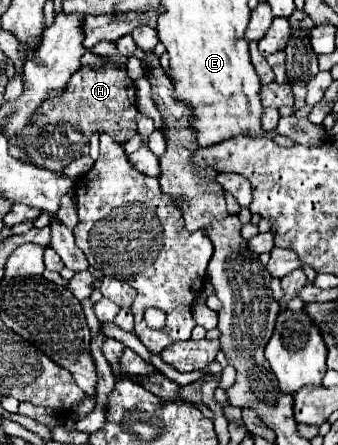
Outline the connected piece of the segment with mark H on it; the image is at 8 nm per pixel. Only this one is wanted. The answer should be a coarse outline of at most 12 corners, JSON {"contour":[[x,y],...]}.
{"contour":[[106,58],[40,106],[30,164],[60,170],[92,134],[136,134],[136,88]]}

